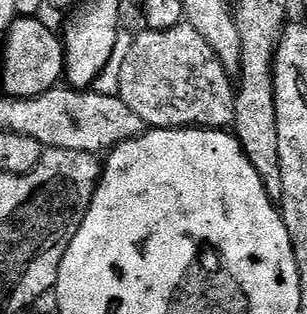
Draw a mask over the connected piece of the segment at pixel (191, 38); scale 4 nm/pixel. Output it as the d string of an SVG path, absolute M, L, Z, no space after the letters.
M182 24L170 31L154 31L145 28L144 33L137 32L132 46L122 63L120 80L120 98L144 121L145 126L154 129L222 129L227 130L234 119L236 90L233 78L222 67L218 55L194 31L194 27Z

